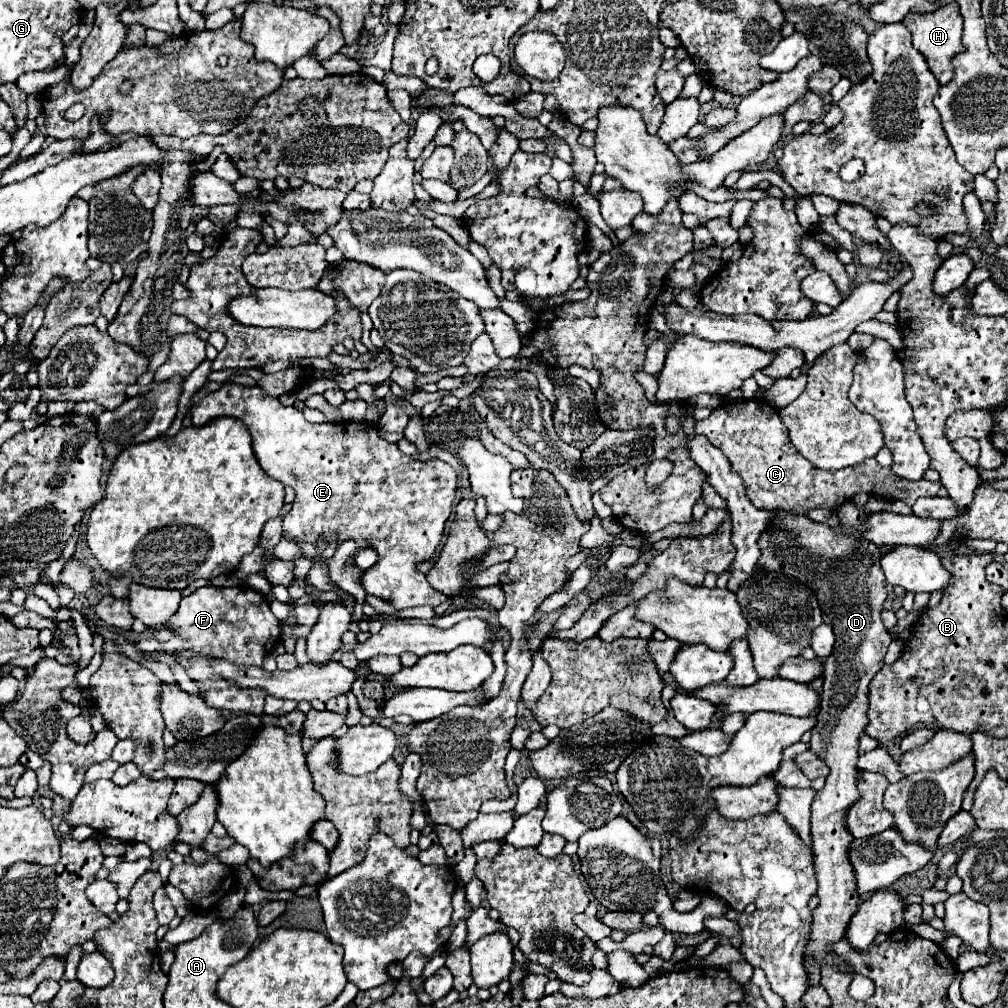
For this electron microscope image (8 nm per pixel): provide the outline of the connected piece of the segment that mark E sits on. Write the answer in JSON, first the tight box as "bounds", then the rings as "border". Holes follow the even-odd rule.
{"bounds":[191,382,457,610],"border":[[[223,382],[219,390],[203,396],[193,408],[191,418],[193,426],[203,426],[211,418],[231,416],[239,418],[251,438],[253,450],[261,464],[261,468],[275,480],[291,486],[295,490],[293,508],[283,516],[283,536],[301,542],[315,544],[319,536],[325,536],[327,542],[341,544],[347,538],[353,538],[357,544],[371,544],[379,560],[377,564],[363,574],[361,582],[365,592],[375,594],[383,600],[389,600],[397,610],[415,608],[415,606],[439,606],[448,599],[446,595],[431,588],[425,574],[415,570],[417,562],[429,560],[441,542],[443,526],[451,514],[451,504],[457,492],[457,472],[443,460],[413,460],[411,456],[403,454],[397,444],[383,440],[377,434],[375,426],[361,424],[361,422],[323,422],[311,424],[303,418],[297,406],[283,406],[277,398],[263,394],[259,386],[247,388],[233,382]],[[367,426],[369,430],[363,432],[361,428]]]}

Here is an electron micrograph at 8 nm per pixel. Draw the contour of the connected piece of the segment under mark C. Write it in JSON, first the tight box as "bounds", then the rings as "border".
{"bounds":[695,400,941,514],"border":[[[765,400],[725,402],[715,408],[709,418],[695,420],[695,432],[703,434],[727,456],[731,468],[741,476],[751,504],[759,510],[785,510],[795,514],[803,514],[809,508],[835,510],[843,502],[851,500],[857,492],[883,500],[901,500],[907,506],[913,506],[917,498],[937,496],[937,490],[941,488],[939,482],[929,482],[925,478],[915,482],[899,478],[895,472],[891,472],[891,468],[879,466],[875,458],[829,472],[813,468],[789,440],[787,428],[783,428],[775,406]]]}

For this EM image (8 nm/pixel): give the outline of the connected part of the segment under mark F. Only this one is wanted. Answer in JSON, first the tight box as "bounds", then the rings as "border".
{"bounds":[167,586,281,666],"border":[[[249,586],[199,588],[191,596],[181,600],[179,610],[175,612],[175,616],[171,616],[167,626],[175,628],[179,636],[189,638],[193,642],[193,652],[223,656],[235,660],[235,664],[247,666],[261,666],[265,654],[271,652],[281,636],[279,622],[271,614],[267,598]]]}

